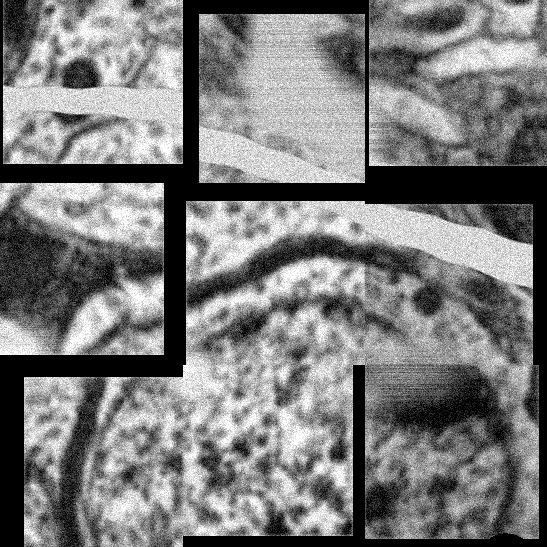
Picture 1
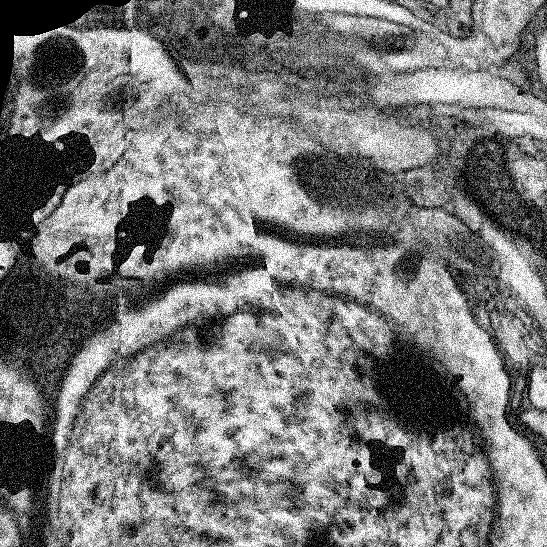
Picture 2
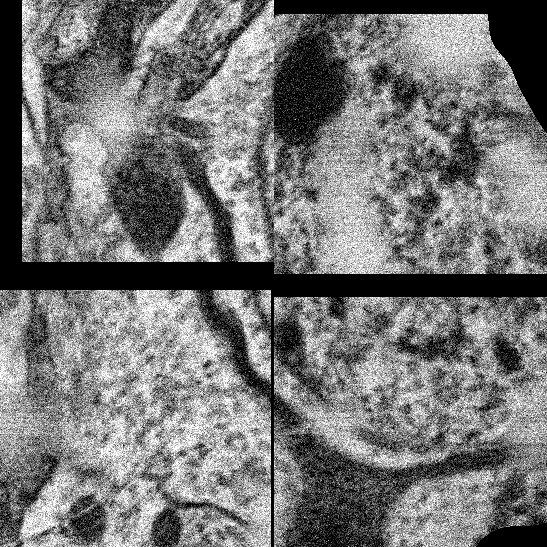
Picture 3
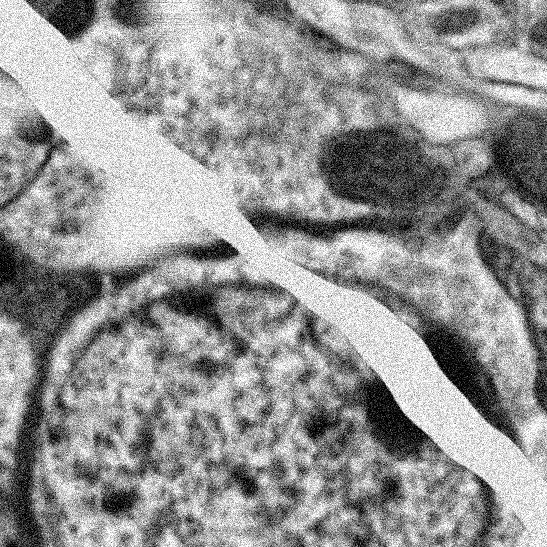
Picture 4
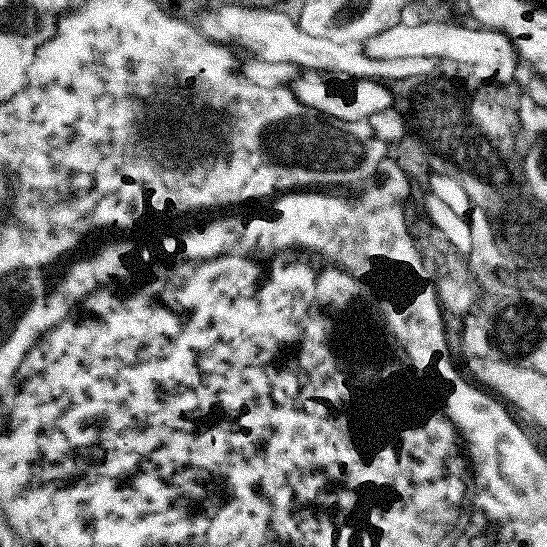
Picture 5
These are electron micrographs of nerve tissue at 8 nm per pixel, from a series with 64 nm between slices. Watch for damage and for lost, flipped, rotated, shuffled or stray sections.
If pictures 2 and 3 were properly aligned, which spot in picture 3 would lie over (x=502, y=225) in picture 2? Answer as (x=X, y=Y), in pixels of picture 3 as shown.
(x=129, y=57)

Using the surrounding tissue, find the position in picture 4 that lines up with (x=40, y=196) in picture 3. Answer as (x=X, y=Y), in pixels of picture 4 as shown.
(x=413, y=59)

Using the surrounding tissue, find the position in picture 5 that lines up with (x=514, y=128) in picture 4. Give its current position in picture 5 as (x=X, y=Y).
(x=413, y=99)

